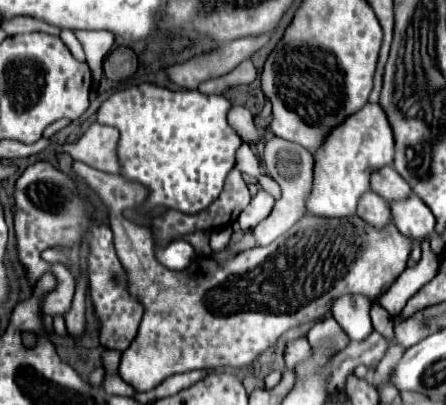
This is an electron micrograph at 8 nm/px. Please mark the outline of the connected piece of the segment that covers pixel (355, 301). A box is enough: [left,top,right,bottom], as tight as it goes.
[331,295,373,341]

